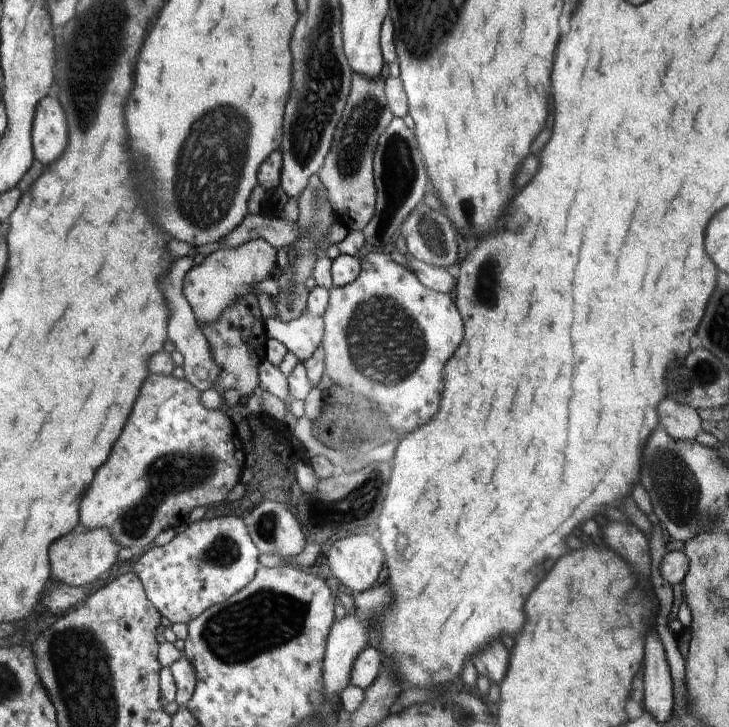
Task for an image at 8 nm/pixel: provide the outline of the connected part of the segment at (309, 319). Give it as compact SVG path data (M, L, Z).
M314 287L308 295L303 314L288 324L268 318L265 321L268 338L277 337L287 350L296 355L300 363L307 361L323 337L323 314L329 303L329 291L324 287Z

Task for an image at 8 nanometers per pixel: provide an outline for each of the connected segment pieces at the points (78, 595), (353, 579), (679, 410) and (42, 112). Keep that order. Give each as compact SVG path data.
M50 578L50 582L45 586L41 594L40 601L50 611L50 614L64 614L68 610L72 610L78 604L85 601L85 598L90 596L92 592L92 584L88 583L84 586L77 587L69 585L62 581L57 581Z
M371 533L346 536L328 552L332 574L354 595L374 587L380 578L385 556L377 542Z
M666 397L662 404L658 404L660 425L672 437L678 440L695 439L702 431L702 419L696 409L690 405L678 403Z
M46 95L38 102L32 123L34 158L48 166L58 160L66 148L68 123L62 105L54 95Z

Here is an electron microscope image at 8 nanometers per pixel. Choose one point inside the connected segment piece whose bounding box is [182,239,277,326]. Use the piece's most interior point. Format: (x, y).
(228, 274)

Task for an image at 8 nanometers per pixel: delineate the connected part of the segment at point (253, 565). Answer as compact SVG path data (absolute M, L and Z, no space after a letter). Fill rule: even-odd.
M223 516L188 524L188 528L182 533L176 533L170 542L161 547L153 547L139 557L134 573L141 580L148 600L161 616L168 618L172 624L188 624L207 608L242 590L260 567L259 556L260 552L252 542L244 521L237 516Z

